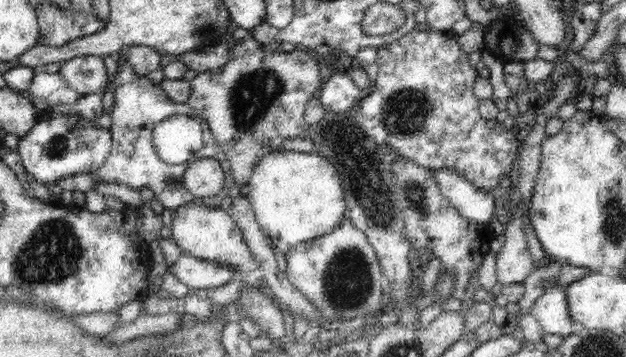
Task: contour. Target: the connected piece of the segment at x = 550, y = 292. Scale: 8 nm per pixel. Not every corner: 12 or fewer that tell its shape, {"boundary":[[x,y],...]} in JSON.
{"boundary":[[567,286],[545,291],[530,315],[545,334],[568,337],[576,330]]}

